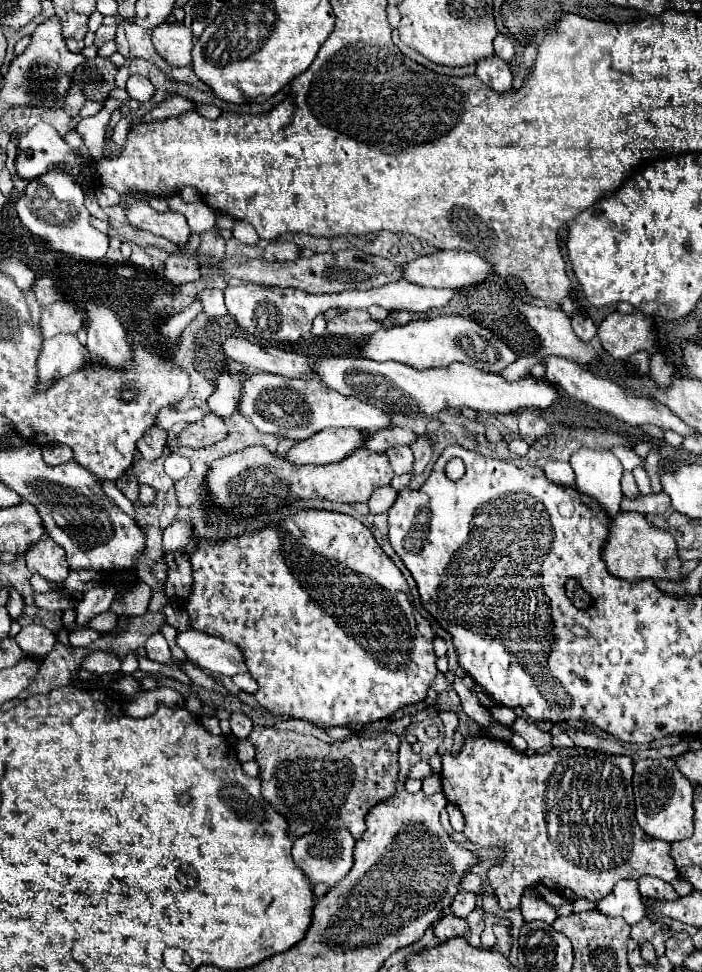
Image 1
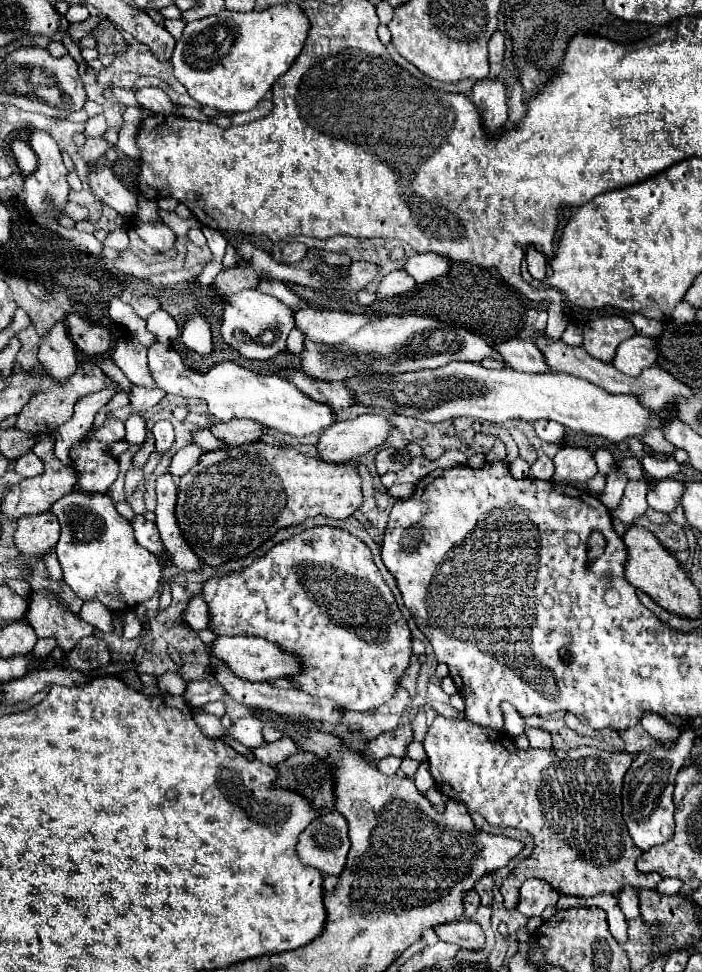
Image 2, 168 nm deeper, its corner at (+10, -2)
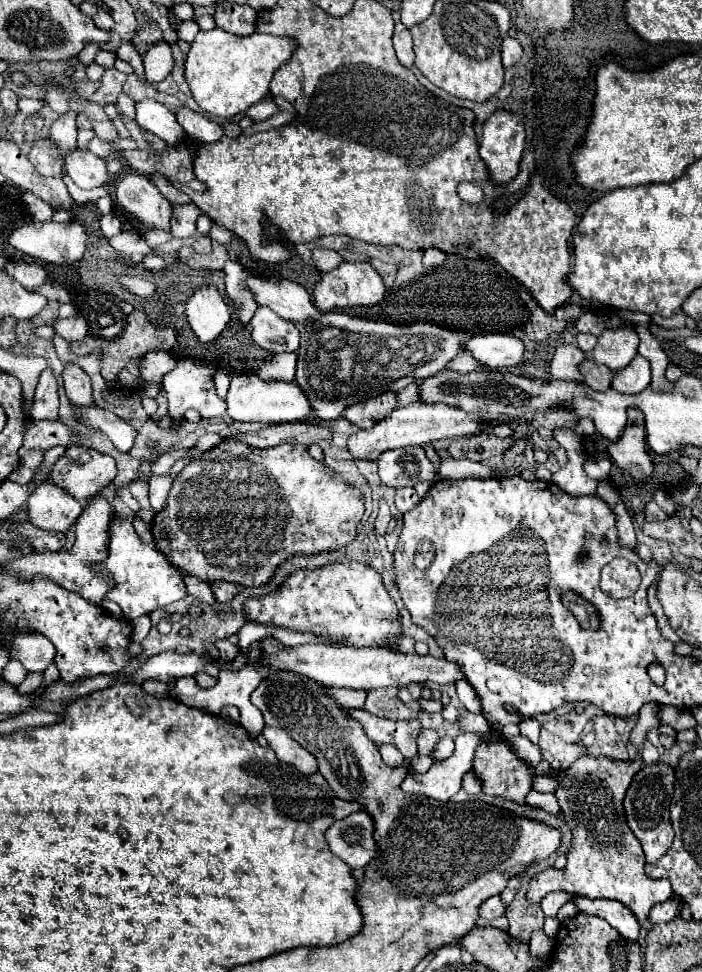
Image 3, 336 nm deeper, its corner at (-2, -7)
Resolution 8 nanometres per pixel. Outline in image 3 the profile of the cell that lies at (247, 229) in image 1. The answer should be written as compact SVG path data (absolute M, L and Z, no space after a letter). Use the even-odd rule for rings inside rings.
M343 262L339 268L321 276L315 286L315 306L323 312L333 308L351 308L351 306L373 306L383 300L386 293L379 272L369 262Z

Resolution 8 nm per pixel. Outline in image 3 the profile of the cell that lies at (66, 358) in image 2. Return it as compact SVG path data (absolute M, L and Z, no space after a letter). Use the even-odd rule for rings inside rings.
M67 364L63 370L63 384L67 398L75 406L91 406L93 404L93 388L91 378L75 364Z

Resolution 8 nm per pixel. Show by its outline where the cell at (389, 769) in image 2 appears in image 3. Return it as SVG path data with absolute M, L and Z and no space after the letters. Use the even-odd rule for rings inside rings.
M381 744L379 746L379 752L381 752L381 758L387 762L387 764L391 764L391 766L399 766L399 764L403 764L403 754L393 746L393 744Z

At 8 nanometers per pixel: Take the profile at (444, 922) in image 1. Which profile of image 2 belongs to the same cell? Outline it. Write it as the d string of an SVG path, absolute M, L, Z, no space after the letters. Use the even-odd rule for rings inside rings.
M451 921L435 927L435 933L441 941L455 943L463 949L479 949L485 943L485 935L479 923L475 921Z

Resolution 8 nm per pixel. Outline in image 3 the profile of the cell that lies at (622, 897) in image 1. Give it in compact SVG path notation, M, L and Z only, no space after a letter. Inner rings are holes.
M671 896L669 900L657 904L653 910L651 910L651 916L649 920L651 922L671 922L673 918L677 918L681 912L681 900L677 896Z

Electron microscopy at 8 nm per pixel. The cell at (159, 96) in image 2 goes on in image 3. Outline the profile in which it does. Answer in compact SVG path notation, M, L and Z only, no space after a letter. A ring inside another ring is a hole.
M183 106L179 112L177 112L177 122L183 126L183 130L187 132L187 136L193 140L193 142L199 142L199 144L211 144L211 142L217 142L223 138L223 128L217 124L217 122L211 122L207 116L199 114L199 112L193 112L189 110L187 106Z

